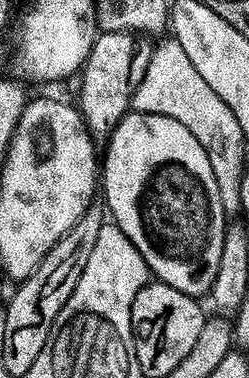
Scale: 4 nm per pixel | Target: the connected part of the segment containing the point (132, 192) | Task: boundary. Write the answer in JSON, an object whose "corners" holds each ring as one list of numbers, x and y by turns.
{"corners":[[127,113,106,142,107,158,101,161,101,193,110,220,141,251,148,270,169,287,177,287,196,299,210,294,217,269,221,267,221,247,229,220,221,205,216,176,204,147,197,143,184,124,165,115]]}

